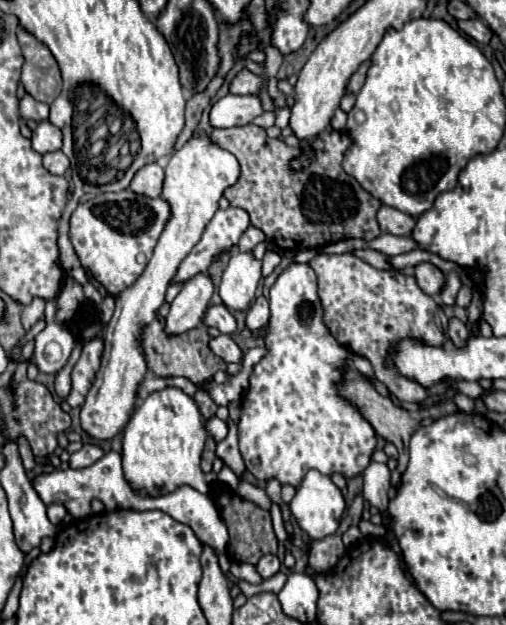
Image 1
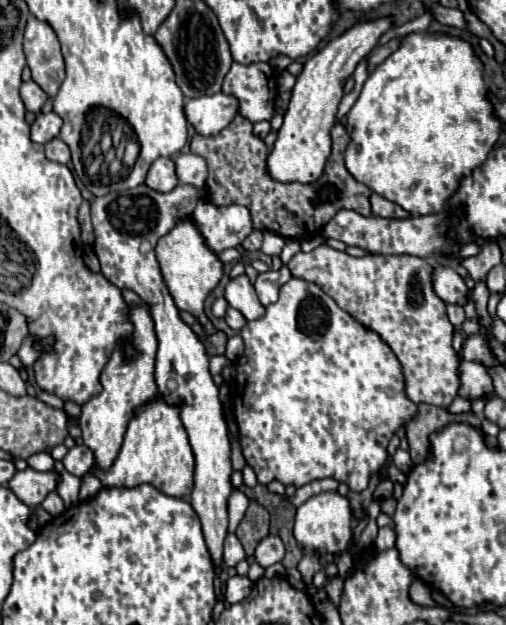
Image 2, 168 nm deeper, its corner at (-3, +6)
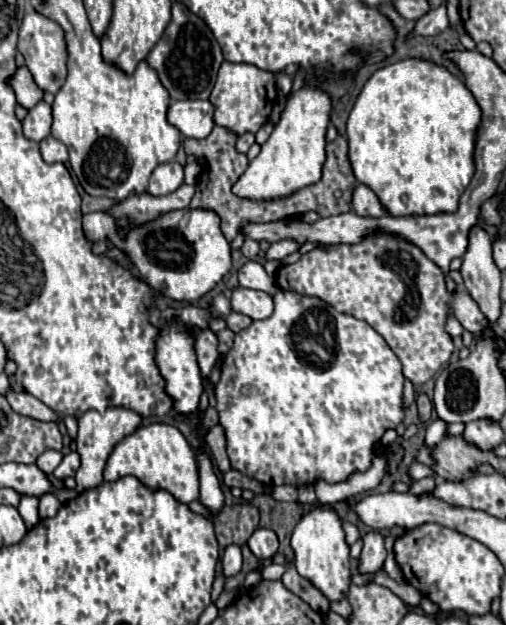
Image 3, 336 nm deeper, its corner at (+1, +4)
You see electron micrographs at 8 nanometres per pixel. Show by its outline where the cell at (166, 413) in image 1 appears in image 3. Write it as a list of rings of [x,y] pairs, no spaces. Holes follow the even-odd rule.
[[[166,423],[142,425],[134,433],[126,435],[126,439],[122,439],[114,447],[104,469],[104,481],[118,481],[120,477],[126,475],[134,475],[150,489],[168,491],[180,503],[192,503],[198,499],[198,467],[194,451],[188,445],[186,437],[172,425]]]

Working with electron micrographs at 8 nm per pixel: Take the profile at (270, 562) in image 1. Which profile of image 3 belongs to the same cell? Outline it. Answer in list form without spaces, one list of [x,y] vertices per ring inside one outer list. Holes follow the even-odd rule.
[[[256,529],[248,539],[248,547],[260,561],[268,561],[278,553],[278,537],[270,529]]]

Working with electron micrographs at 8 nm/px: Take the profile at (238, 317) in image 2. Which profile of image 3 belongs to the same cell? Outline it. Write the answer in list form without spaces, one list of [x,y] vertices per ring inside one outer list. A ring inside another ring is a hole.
[[[234,311],[226,317],[226,325],[228,325],[228,329],[230,329],[230,331],[234,331],[234,333],[238,333],[238,331],[246,329],[250,323],[252,323],[252,319],[250,319],[250,317],[240,315],[240,313],[234,313]]]

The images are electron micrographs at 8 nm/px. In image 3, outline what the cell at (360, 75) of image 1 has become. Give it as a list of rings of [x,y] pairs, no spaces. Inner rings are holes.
[[[442,3],[442,7],[428,11],[424,17],[420,17],[414,25],[414,29],[410,31],[410,35],[438,35],[448,27],[448,19],[446,19],[446,3]]]

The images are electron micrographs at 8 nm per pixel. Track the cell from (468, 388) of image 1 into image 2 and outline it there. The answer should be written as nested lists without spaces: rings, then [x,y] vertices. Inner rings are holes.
[[[320,245],[308,253],[298,253],[288,263],[292,277],[316,283],[326,295],[330,295],[344,311],[354,315],[362,325],[376,331],[396,353],[406,377],[406,395],[418,403],[430,403],[436,407],[448,407],[458,393],[458,359],[452,347],[454,327],[446,315],[446,303],[434,293],[432,265],[414,255],[374,255],[350,257],[344,251],[336,251],[328,245]]]

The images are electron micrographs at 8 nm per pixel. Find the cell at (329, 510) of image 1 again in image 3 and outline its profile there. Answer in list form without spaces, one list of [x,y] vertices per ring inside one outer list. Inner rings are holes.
[[[306,485],[298,489],[298,501],[310,505],[312,509],[300,517],[292,531],[290,545],[294,549],[294,565],[298,573],[308,579],[312,585],[316,585],[330,601],[338,601],[344,597],[350,585],[350,555],[348,545],[344,541],[344,529],[342,519],[334,509],[324,509],[316,505],[314,487]]]

